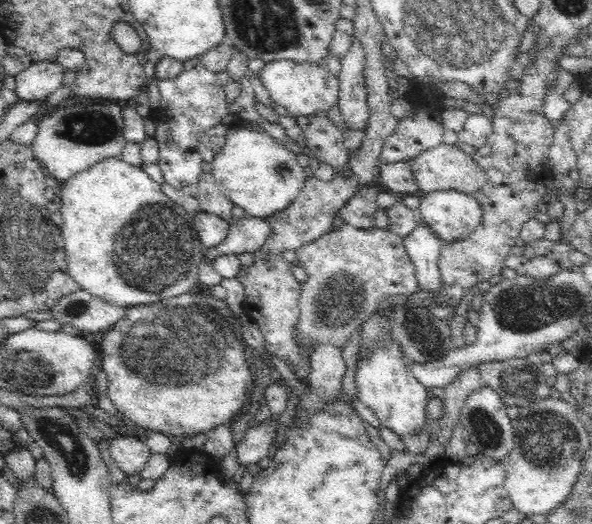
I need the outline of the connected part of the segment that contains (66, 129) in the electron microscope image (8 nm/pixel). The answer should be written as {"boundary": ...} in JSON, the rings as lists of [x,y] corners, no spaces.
{"boundary":[[[90,103],[90,106],[72,106],[58,110],[40,120],[38,136],[28,148],[31,158],[35,158],[40,164],[46,164],[48,172],[62,184],[94,164],[107,160],[107,157],[121,156],[126,142],[120,108],[111,103],[108,106]]]}

